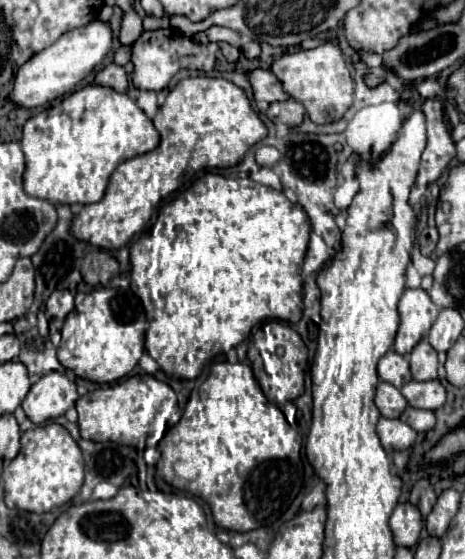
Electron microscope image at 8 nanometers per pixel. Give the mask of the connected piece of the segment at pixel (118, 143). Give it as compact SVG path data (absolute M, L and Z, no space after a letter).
M87 85L65 97L59 105L37 113L25 123L21 137L21 147L25 153L23 189L31 197L39 197L61 205L97 203L105 193L109 175L119 163L143 155L155 149L157 145L159 145L159 133L153 127L153 121L137 107L137 103L129 95L117 93L115 89L101 85Z

